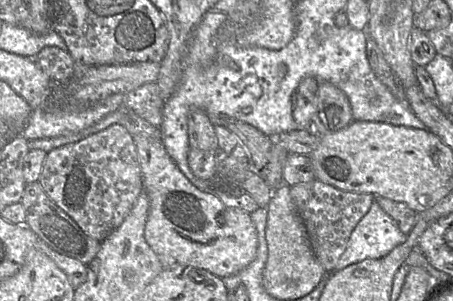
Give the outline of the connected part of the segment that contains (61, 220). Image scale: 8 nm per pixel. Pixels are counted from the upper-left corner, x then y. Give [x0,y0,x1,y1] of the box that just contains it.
[21,182,102,266]

